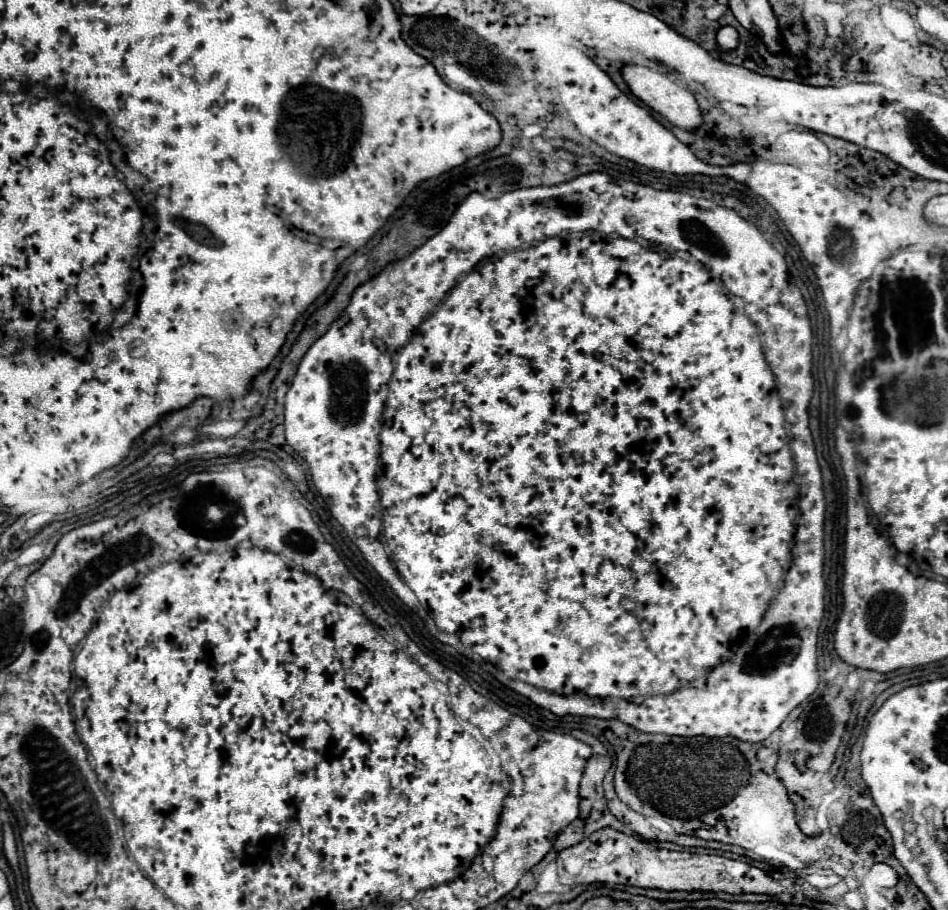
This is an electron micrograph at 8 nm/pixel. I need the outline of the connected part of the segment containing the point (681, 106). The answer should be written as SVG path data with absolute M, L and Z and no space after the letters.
M628 64L622 68L622 76L626 80L626 84L630 86L632 94L636 98L640 98L646 106L650 106L654 112L662 114L670 124L686 130L686 132L692 132L696 130L700 124L702 124L702 114L700 114L700 108L696 104L696 98L694 94L680 86L678 82L674 82L668 74L662 74L662 72L654 72L650 68L644 68L644 66L634 66L634 64Z

